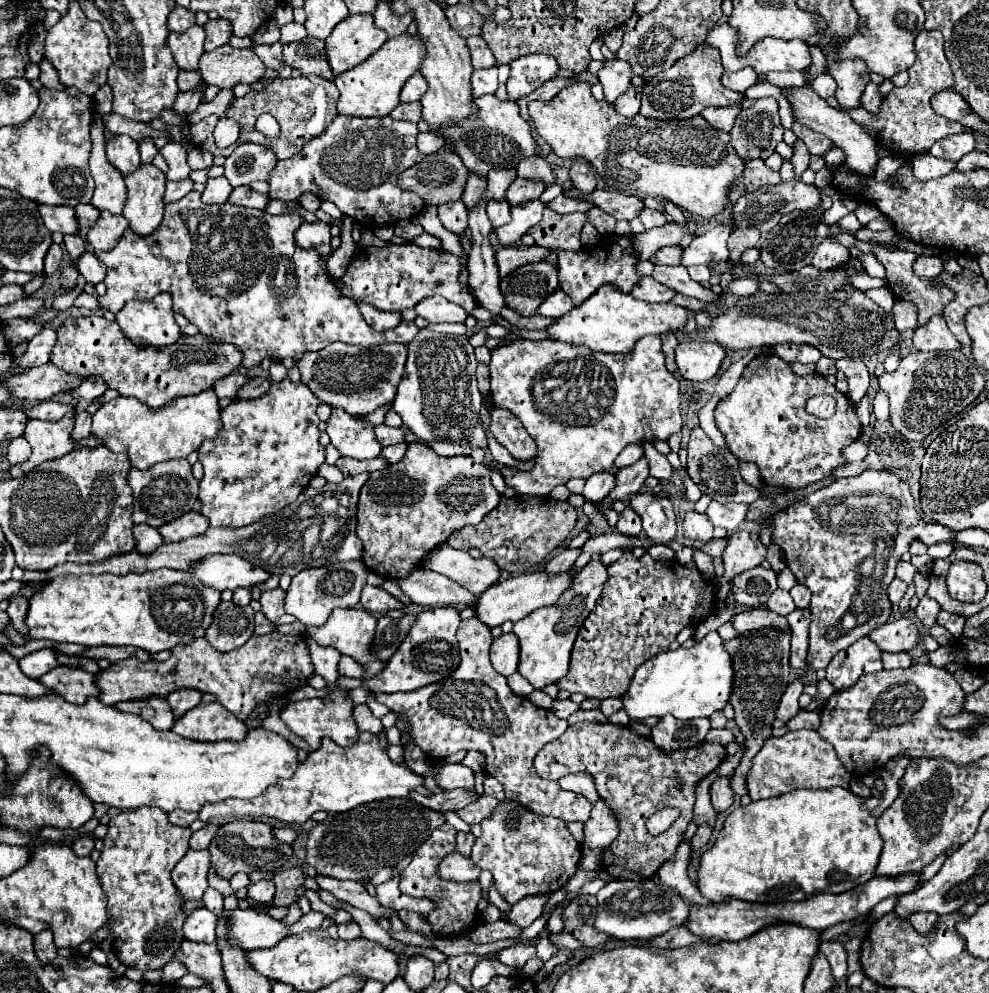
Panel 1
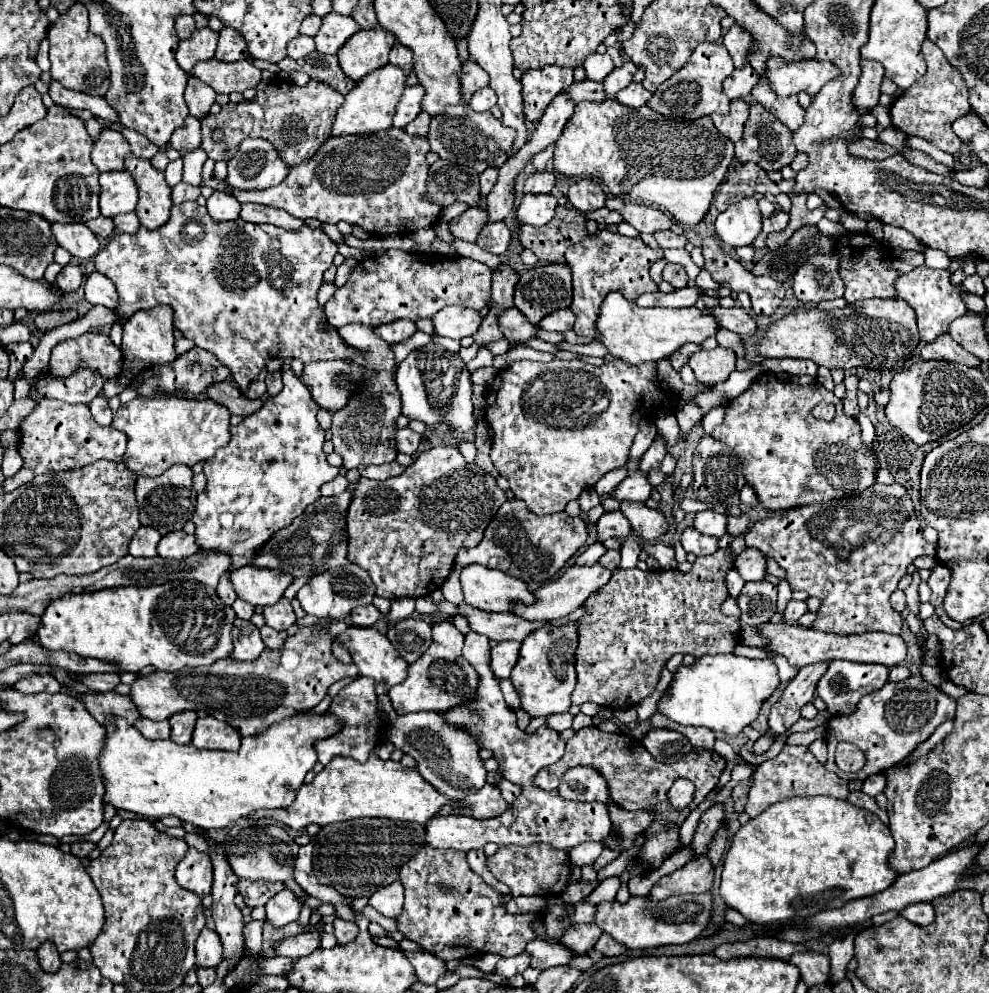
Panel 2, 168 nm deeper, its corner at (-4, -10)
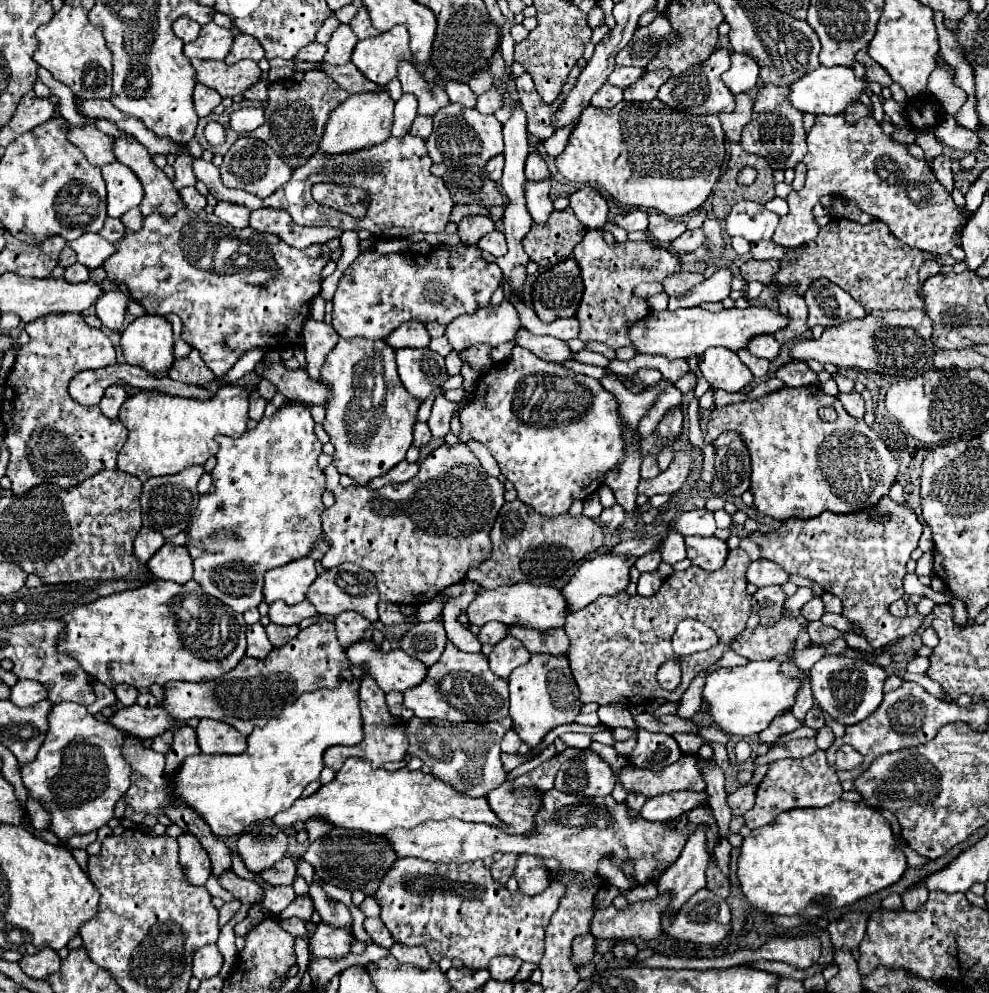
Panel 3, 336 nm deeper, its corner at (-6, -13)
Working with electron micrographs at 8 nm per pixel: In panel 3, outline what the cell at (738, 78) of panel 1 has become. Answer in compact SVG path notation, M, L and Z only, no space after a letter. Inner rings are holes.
M732 54L732 66L722 74L724 84L736 96L742 92L750 92L758 82L758 64L746 54Z

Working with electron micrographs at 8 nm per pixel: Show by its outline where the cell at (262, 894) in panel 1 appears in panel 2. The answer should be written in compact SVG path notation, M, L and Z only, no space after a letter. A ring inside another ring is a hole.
M284 889L280 891L278 895L274 895L268 903L266 903L266 915L268 915L268 921L274 925L274 927L284 927L292 921L298 919L298 913L300 913L300 903L296 901L294 893Z

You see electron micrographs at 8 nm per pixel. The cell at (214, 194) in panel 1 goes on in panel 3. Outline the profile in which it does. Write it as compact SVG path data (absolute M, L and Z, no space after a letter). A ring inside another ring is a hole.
M218 202L214 206L214 214L224 220L226 224L230 224L232 228L246 228L248 226L248 214L250 210L240 206L240 204L230 204L230 202Z

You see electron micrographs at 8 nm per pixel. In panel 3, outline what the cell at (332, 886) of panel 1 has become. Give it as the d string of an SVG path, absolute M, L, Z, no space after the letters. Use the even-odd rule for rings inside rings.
M292 856L282 858L282 862L276 862L276 866L272 870L268 870L268 874L262 874L262 878L272 884L288 884L288 886L294 884L296 876L298 876L296 858L292 858Z

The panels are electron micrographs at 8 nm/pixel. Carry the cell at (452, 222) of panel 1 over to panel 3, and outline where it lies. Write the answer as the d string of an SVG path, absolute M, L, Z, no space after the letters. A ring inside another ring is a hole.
M470 216L458 222L458 236L466 246L478 244L480 238L494 230L494 222L488 216Z

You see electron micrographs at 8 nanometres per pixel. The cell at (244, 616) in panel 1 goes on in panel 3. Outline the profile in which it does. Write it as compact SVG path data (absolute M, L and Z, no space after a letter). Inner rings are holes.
M258 622L258 624L250 624L250 626L248 626L246 638L248 638L246 656L252 656L252 658L266 658L266 656L268 656L268 652L272 650L272 644L268 642L266 632L264 632L264 626L262 626L260 622Z

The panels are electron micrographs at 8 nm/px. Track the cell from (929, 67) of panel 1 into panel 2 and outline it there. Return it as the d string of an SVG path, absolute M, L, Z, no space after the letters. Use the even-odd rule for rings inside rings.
M926 39L922 45L922 53L924 53L924 59L928 63L928 71L910 89L906 89L900 97L894 99L894 103L890 107L892 125L896 129L904 131L906 135L918 135L918 137L930 141L932 145L936 145L938 149L952 153L952 155L958 155L962 143L954 135L952 123L958 117L970 113L966 83L964 83L960 71L946 61L946 57L942 55L938 45L934 45L932 41Z

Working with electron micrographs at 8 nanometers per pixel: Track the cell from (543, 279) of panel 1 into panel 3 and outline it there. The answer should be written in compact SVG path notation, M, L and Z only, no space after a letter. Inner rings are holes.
M572 258L542 272L532 286L532 306L542 322L572 318L582 298L582 282Z

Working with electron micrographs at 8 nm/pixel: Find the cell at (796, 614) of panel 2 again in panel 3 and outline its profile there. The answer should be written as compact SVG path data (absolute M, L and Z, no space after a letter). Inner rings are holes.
M818 596L812 598L808 604L804 604L802 610L800 610L800 616L804 620L820 620L822 614L824 614L824 604L822 604L822 600Z

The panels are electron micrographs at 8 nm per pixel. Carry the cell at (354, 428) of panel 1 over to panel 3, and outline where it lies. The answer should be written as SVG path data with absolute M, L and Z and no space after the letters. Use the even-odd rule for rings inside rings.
M340 338L322 366L322 382L332 388L324 430L336 446L334 466L340 474L348 474L356 484L364 486L370 478L388 472L404 460L412 444L412 426L416 424L420 402L400 386L396 354L384 340Z

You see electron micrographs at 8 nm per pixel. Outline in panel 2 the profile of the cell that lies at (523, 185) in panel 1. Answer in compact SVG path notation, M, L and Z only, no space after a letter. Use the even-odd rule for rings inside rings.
M536 171L526 179L524 193L550 193L556 185L556 177L550 171Z

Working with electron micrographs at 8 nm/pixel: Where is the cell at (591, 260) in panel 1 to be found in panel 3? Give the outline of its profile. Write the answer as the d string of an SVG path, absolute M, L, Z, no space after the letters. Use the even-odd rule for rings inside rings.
M588 230L584 240L574 248L574 260L578 262L584 282L584 296L576 312L576 318L580 322L578 338L582 342L604 342L614 350L628 346L628 322L644 318L644 314L650 312L648 302L634 294L636 284L662 282L668 274L680 270L678 254L666 248L654 248L648 242L626 240L622 244L606 244L600 230Z

